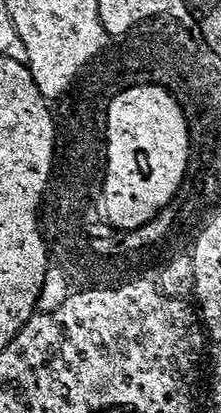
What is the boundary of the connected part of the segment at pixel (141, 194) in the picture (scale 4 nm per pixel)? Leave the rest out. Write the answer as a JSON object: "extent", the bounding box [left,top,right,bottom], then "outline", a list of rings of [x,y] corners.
{"extent":[97,83,191,229],"outline":[[[149,83],[145,86],[126,88],[116,96],[110,97],[105,107],[107,107],[107,112],[105,111],[105,167],[101,172],[103,193],[100,196],[98,193],[97,208],[98,211],[99,208],[103,211],[103,216],[112,224],[112,229],[139,228],[176,199],[179,184],[187,174],[187,155],[191,149],[191,135],[187,132],[187,123],[181,106],[161,85]]]}

